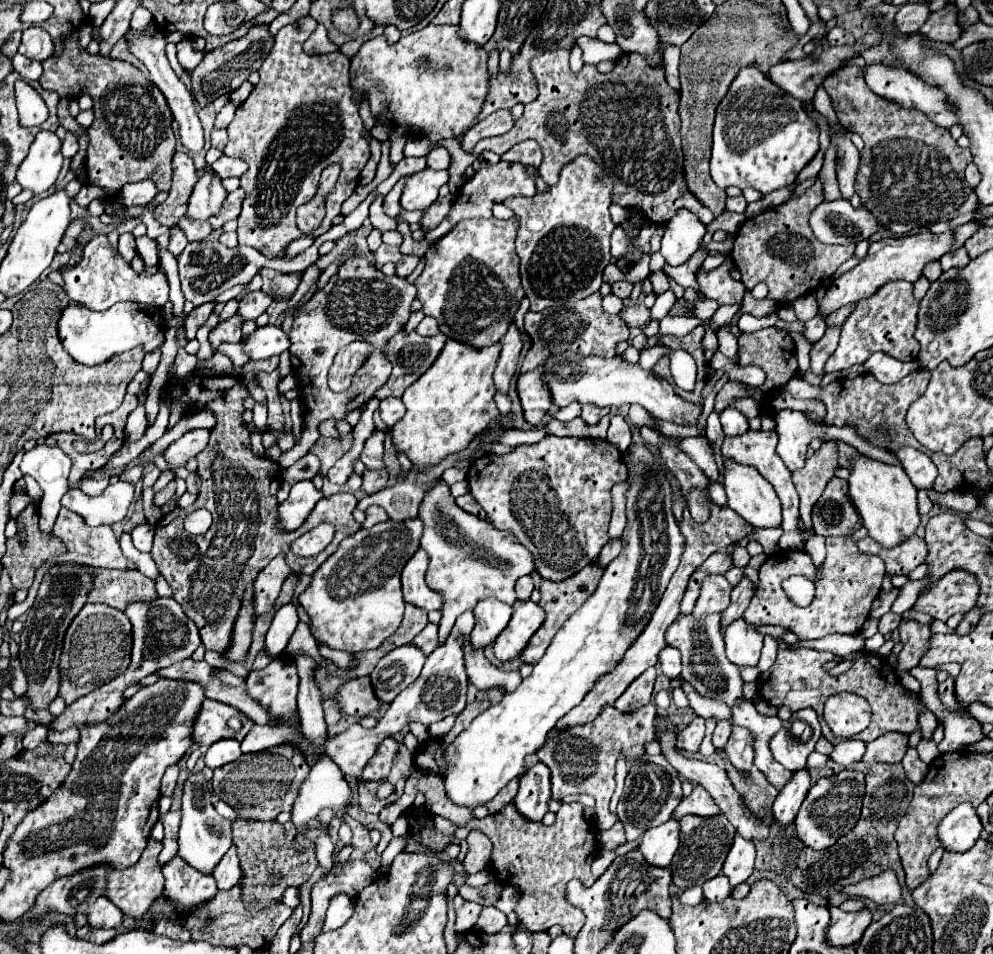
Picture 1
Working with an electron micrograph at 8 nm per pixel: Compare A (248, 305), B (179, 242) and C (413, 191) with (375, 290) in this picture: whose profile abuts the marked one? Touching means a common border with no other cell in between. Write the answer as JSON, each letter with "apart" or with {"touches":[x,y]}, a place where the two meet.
{"A":"apart","B":"apart","C":"apart"}

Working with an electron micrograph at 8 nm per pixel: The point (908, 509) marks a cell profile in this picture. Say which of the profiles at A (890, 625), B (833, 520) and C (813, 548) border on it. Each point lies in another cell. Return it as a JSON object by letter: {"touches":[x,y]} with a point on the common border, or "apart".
{"A":"apart","B":{"touches":[853,504]},"C":"apart"}

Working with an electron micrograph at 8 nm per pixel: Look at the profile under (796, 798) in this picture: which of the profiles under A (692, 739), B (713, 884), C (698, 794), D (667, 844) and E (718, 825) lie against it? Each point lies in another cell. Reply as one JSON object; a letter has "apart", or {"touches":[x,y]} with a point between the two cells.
{"A":"apart","B":"apart","C":"apart","D":"apart","E":"apart"}

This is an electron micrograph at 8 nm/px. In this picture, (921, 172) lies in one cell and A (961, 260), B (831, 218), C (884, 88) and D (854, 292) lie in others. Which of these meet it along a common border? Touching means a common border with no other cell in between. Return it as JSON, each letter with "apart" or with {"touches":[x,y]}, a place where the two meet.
{"A":"apart","B":{"touches":[873,215]},"C":{"touches":[899,104]},"D":{"touches":[913,233]}}

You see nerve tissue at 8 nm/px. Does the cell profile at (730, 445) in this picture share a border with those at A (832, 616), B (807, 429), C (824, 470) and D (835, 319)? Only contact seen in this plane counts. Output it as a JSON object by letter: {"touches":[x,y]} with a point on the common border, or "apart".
{"A":{"touches":[792,549]},"B":{"touches":[778,453]},"C":{"touches":[796,492]},"D":"apart"}

